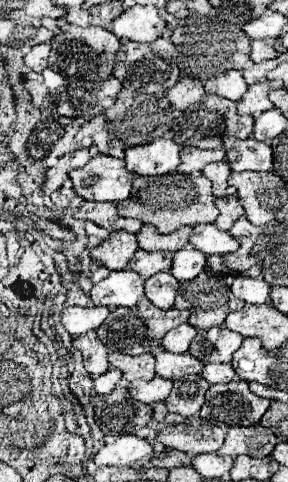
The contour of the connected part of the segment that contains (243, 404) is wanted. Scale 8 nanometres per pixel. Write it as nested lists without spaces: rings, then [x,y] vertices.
[[[232,380],[208,388],[200,416],[216,426],[256,426],[268,406],[270,400],[252,394],[248,382]]]

